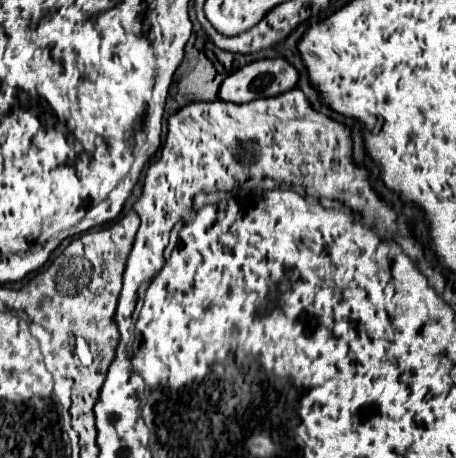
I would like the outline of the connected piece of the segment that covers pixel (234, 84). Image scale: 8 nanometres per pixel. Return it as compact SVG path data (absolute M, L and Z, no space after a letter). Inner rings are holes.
M283 58L255 60L223 80L219 100L243 104L255 98L277 96L295 88L297 78L297 70Z

